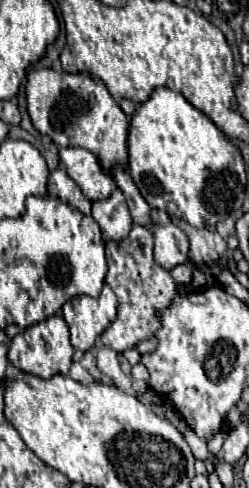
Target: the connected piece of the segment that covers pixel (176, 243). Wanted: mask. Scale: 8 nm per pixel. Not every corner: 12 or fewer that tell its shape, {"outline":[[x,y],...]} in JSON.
{"outline":[[173,222],[155,224],[155,260],[171,270],[189,260],[189,242]]}

